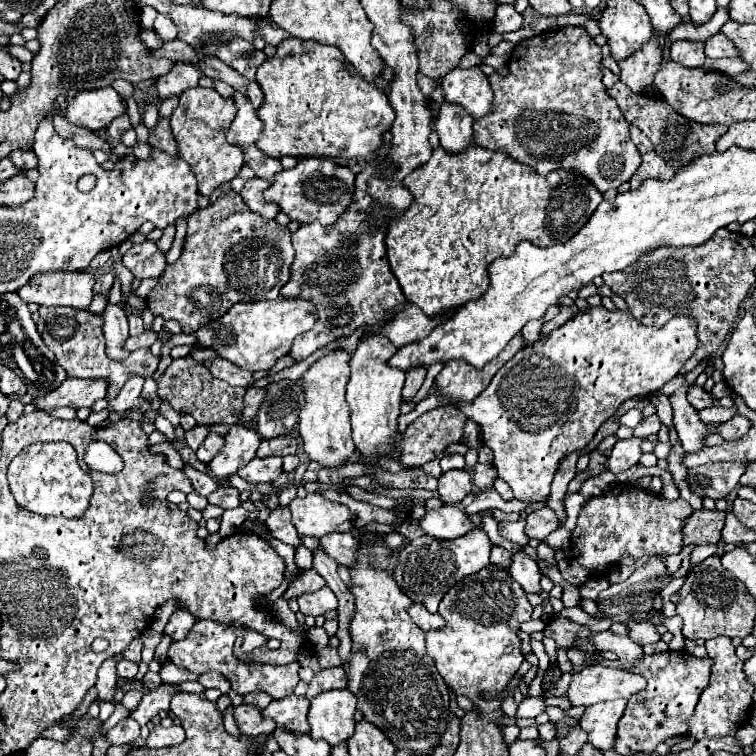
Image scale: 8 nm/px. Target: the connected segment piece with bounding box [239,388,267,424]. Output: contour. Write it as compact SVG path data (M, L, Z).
M249 388L247 394L245 394L245 410L243 410L243 416L241 416L241 424L247 424L249 420L253 420L257 416L257 410L265 398L267 390L263 388Z

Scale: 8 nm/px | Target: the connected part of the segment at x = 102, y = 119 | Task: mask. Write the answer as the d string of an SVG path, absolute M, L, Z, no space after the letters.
M105 86L77 92L75 98L67 100L65 112L69 122L97 132L99 128L105 128L113 118L123 114L125 108L119 100L119 94L111 86Z

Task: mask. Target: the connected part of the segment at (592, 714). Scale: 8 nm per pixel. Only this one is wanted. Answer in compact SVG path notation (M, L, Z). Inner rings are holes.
M613 700L613 702L599 702L585 710L581 716L581 726L589 734L589 744L607 752L615 744L617 722L625 712L627 700Z

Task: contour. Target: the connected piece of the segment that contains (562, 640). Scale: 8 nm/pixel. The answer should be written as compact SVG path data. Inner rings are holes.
M563 616L553 618L553 620L545 626L545 630L543 630L545 636L553 638L553 640L557 642L557 646L567 648L567 650L569 650L571 646L575 646L577 632L579 632L579 624L571 622L569 618L563 618Z

